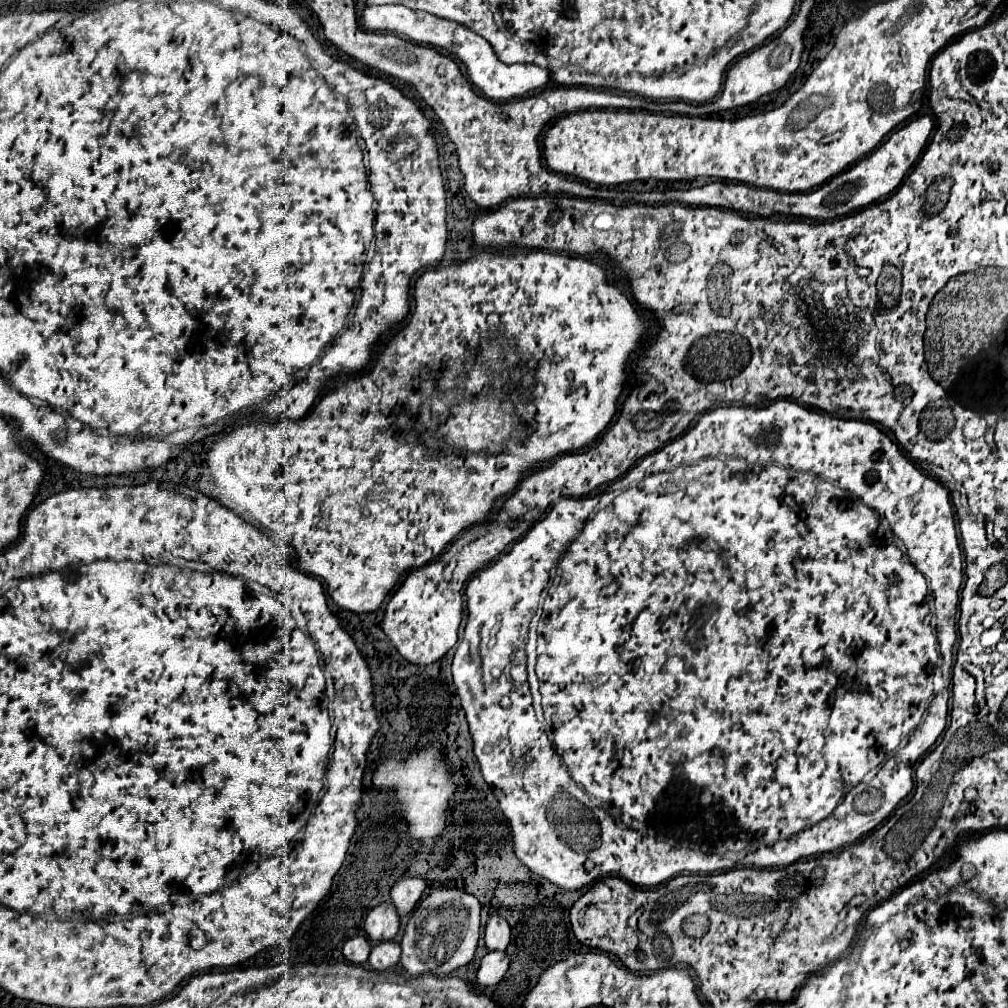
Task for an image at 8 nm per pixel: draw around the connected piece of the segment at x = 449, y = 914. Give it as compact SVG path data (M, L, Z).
M433 890L413 910L401 940L401 964L411 976L447 976L473 960L479 940L481 904L459 890Z

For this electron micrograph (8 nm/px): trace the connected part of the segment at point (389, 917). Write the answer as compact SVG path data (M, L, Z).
M383 902L365 918L365 932L373 942L393 940L399 932L399 916L391 902Z

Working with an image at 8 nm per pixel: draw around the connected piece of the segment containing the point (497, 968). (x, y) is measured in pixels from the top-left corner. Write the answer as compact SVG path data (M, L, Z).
M489 952L477 970L477 984L479 986L493 986L499 984L509 968L509 956L505 952Z

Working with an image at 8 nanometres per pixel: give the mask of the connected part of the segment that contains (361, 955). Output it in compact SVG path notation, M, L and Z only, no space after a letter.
M357 936L357 938L347 940L345 946L343 946L343 956L351 964L363 964L363 962L367 962L369 952L371 952L369 940L363 938L363 936Z

